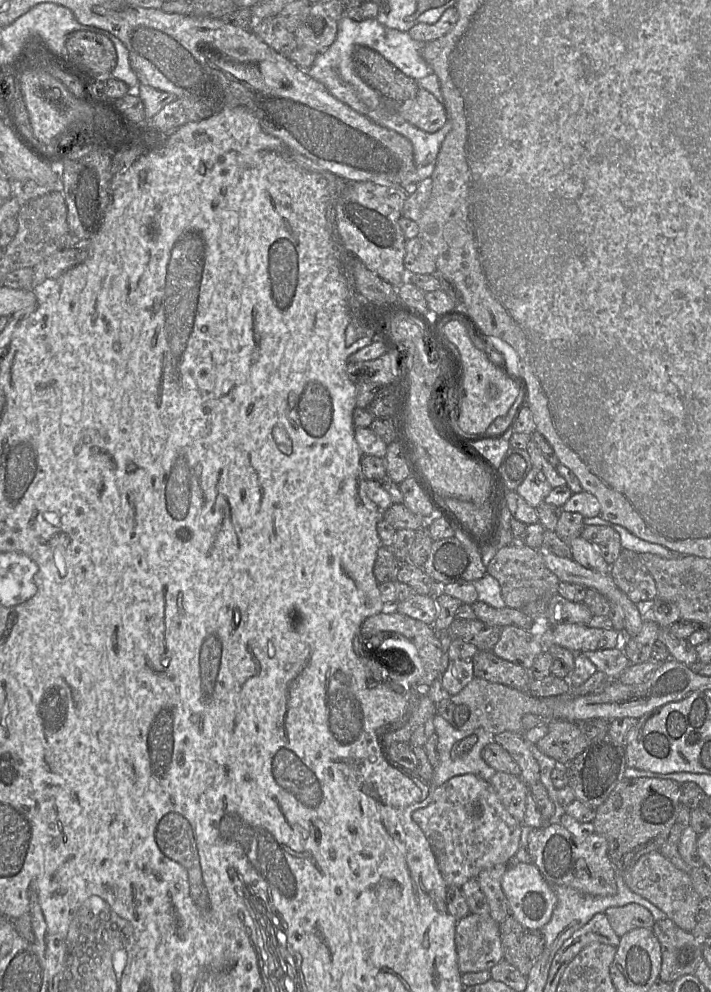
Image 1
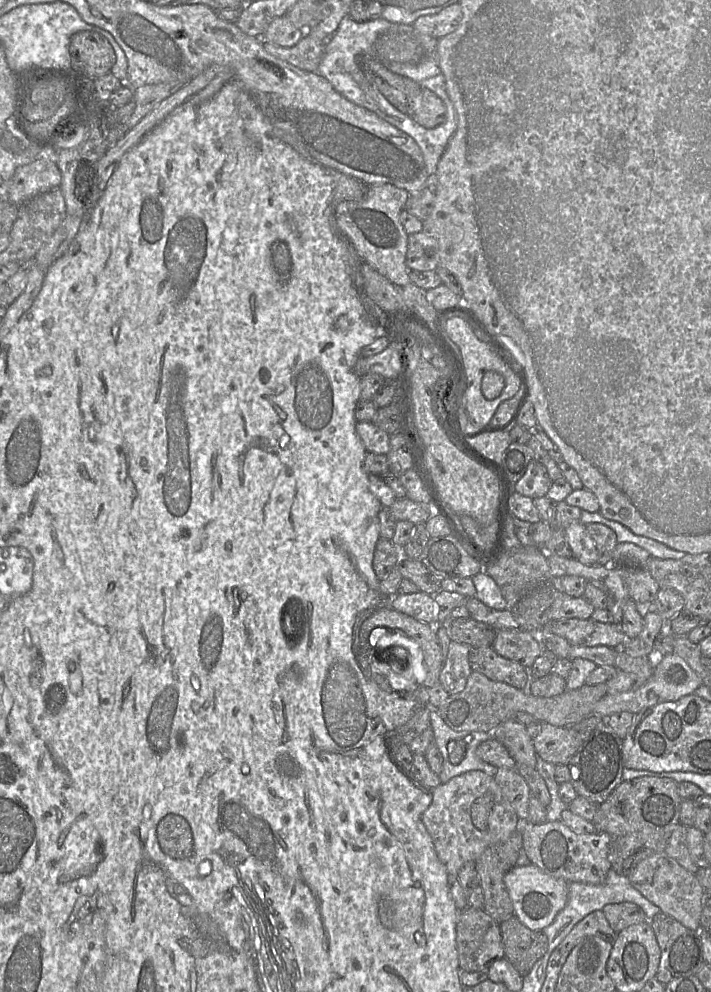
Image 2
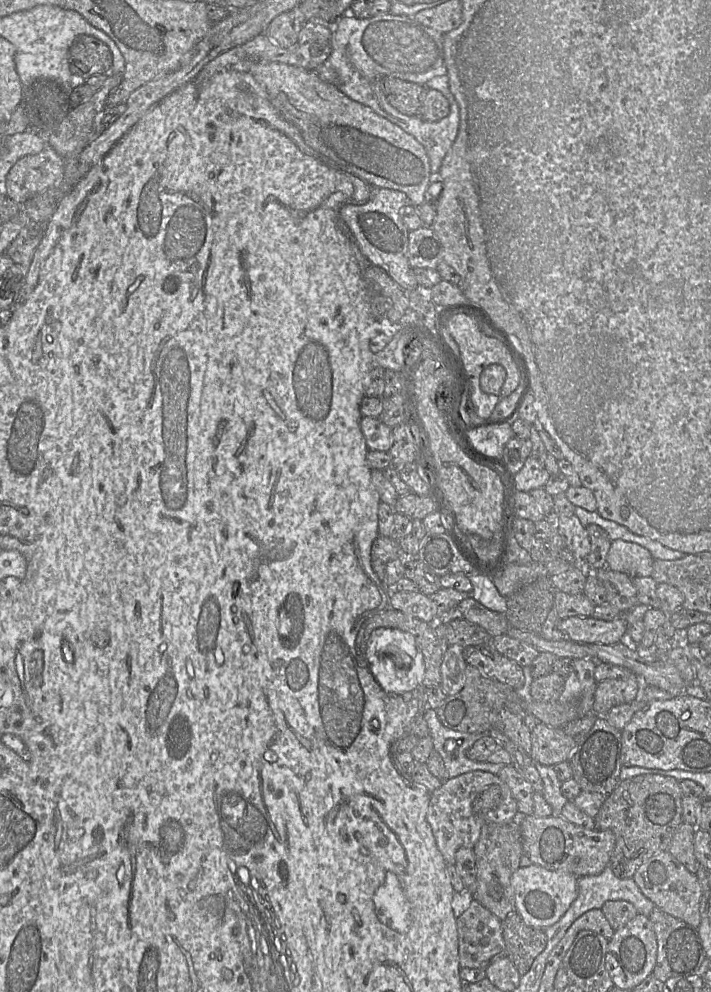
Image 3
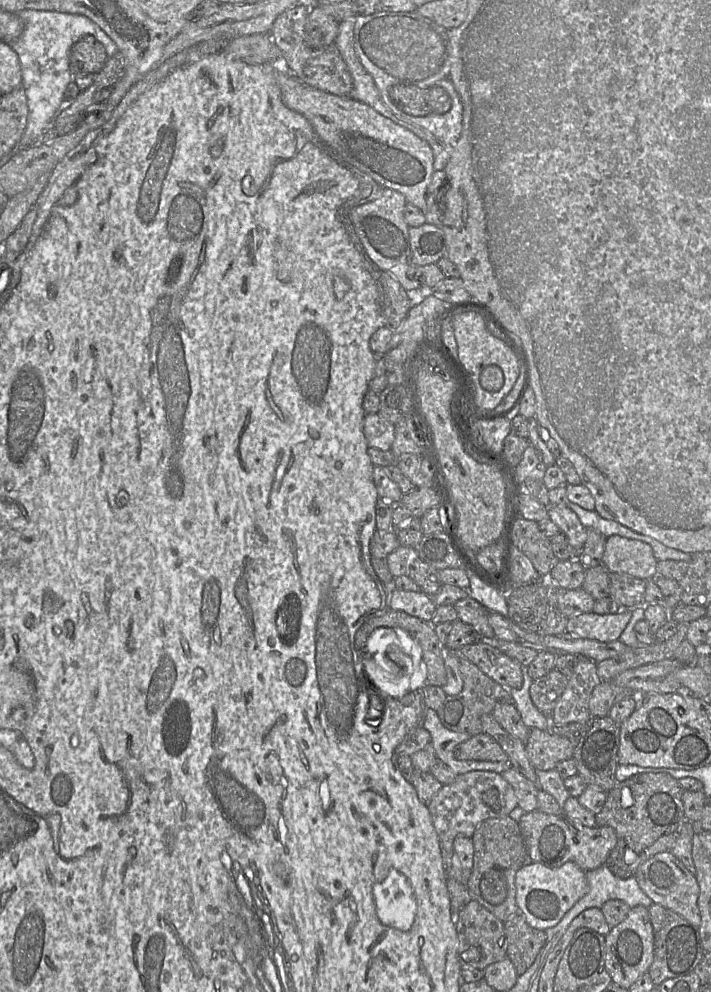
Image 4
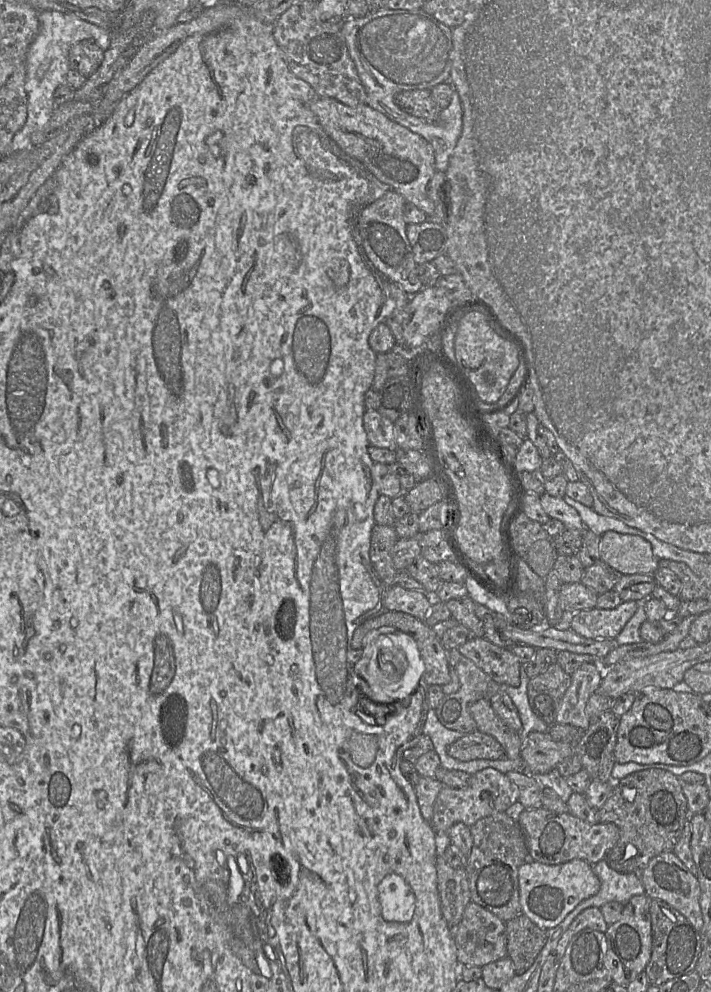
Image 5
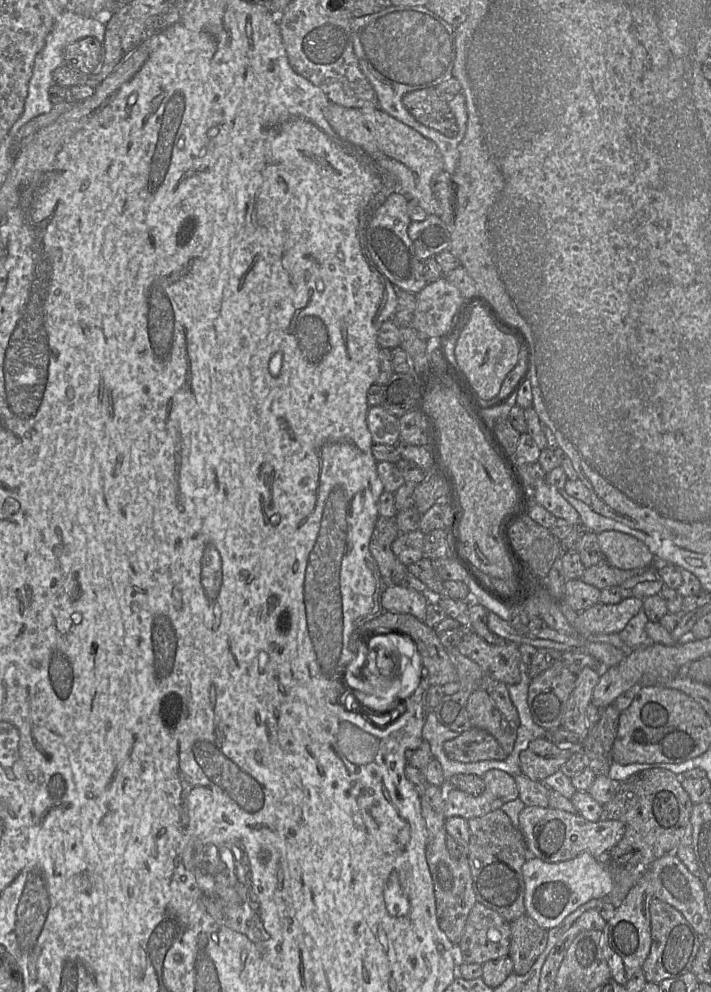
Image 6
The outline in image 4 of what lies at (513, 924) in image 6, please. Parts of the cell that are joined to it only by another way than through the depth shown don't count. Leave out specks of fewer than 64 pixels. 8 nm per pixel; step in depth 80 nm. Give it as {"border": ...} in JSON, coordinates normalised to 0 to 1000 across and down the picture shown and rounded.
{"border":[[[730,919],[709,929],[713,966],[734,983],[768,951],[768,939],[745,933]]]}

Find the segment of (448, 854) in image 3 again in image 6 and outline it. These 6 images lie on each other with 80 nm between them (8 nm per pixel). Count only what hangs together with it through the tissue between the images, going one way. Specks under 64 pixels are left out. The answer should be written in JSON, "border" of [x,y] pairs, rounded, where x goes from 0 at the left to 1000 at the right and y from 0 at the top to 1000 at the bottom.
{"border":[[[700,775],[686,776],[679,782],[682,795],[672,802],[643,794],[629,794],[624,823],[651,824],[655,827],[679,823],[729,804],[729,793],[720,782]]]}

